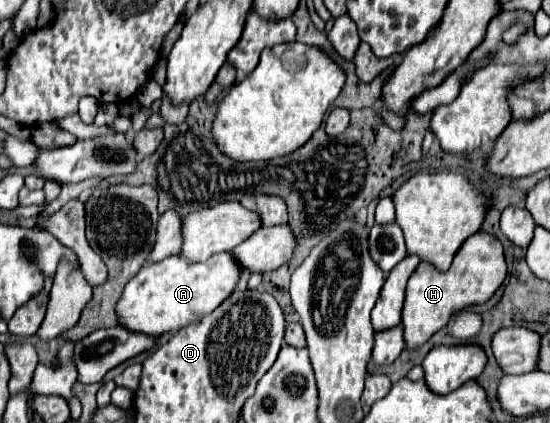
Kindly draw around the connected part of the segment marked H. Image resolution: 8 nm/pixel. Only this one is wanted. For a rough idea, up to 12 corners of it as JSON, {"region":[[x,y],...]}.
{"region":[[469,236],[441,272],[421,262],[401,326],[423,346],[455,312],[483,304],[507,276],[503,246]]}

